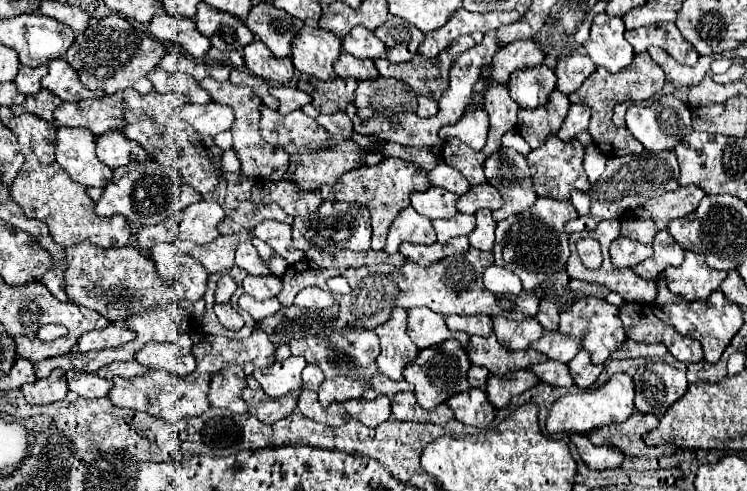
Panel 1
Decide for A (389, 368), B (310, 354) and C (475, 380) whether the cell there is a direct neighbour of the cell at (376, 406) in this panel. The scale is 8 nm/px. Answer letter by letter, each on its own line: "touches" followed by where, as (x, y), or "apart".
A: apart
B: touches (351, 398)
C: apart

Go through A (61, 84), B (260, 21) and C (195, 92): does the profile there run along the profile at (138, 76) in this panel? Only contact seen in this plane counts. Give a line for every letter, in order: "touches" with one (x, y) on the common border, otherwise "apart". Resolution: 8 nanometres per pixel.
A: touches (79, 79)
B: apart
C: touches (148, 78)

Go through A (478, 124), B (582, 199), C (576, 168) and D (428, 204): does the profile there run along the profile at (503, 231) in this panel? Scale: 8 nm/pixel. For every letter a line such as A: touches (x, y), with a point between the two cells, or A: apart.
A: apart
B: touches (574, 208)
C: touches (553, 199)
D: apart

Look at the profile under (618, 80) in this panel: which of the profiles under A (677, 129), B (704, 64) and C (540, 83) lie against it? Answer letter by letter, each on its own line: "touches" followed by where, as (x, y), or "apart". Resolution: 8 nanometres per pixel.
A: touches (636, 138)
B: touches (659, 66)
C: apart

